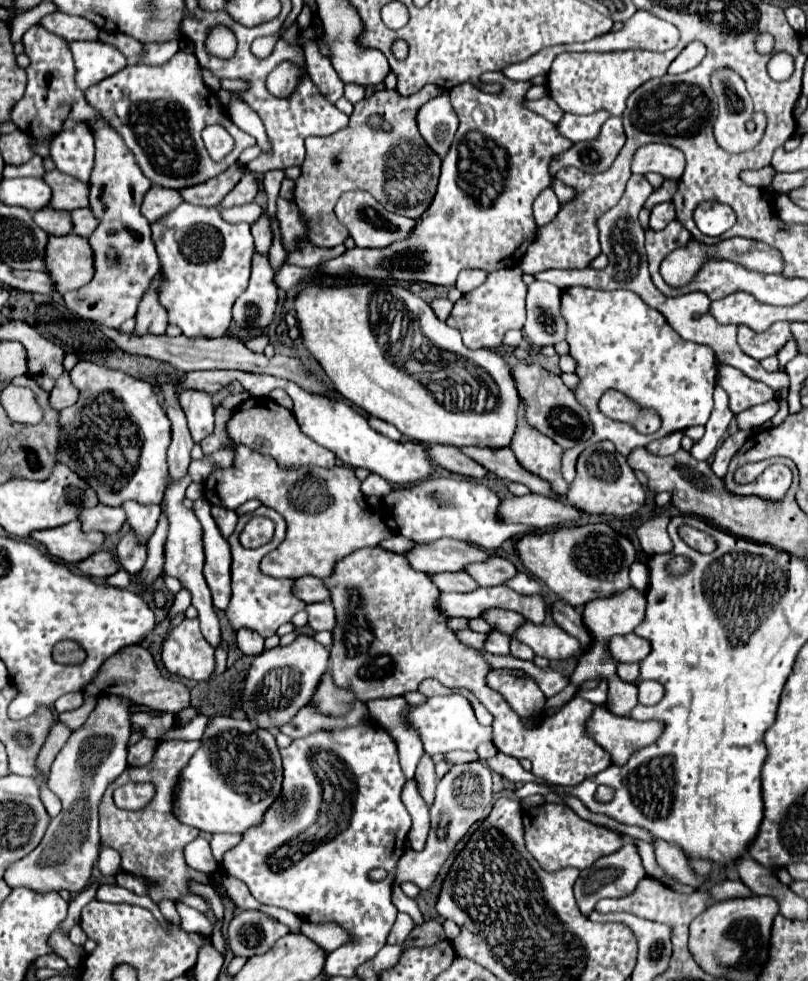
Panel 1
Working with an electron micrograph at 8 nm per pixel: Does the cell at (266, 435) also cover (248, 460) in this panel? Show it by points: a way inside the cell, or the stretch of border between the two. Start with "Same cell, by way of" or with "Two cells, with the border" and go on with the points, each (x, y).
Two cells, with the border (231, 438), (236, 444), (246, 445), (253, 451), (258, 451), (263, 455), (270, 455), (270, 458), (275, 459), (279, 465)

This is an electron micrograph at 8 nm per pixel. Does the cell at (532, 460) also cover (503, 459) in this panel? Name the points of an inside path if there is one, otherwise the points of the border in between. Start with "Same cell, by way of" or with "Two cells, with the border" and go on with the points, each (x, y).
Two cells, with the border (510, 448), (515, 454), (517, 461), (527, 471), (538, 475), (552, 485), (556, 496)

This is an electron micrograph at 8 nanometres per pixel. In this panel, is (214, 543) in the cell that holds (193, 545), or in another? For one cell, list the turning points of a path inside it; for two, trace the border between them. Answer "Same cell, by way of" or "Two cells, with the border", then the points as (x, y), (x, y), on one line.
Two cells, with the border (192, 509), (203, 526), (204, 554), (206, 557), (204, 576), (212, 593), (213, 605), (216, 608)

